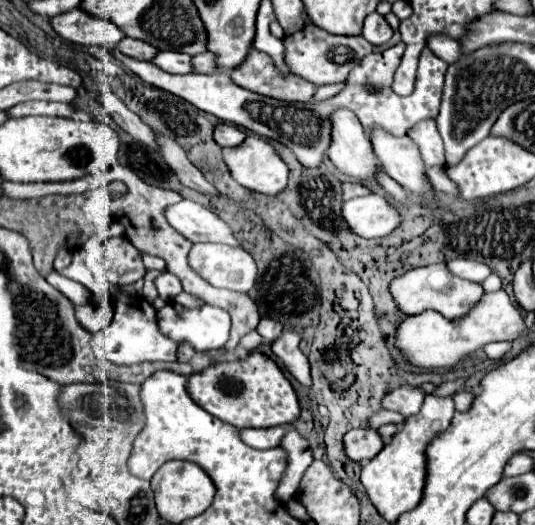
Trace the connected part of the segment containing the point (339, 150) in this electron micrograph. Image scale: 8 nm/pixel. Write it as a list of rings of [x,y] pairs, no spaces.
[[[346,109],[332,115],[332,147],[328,149],[328,157],[342,175],[358,183],[376,181],[376,173],[382,171],[372,141],[356,115]]]

